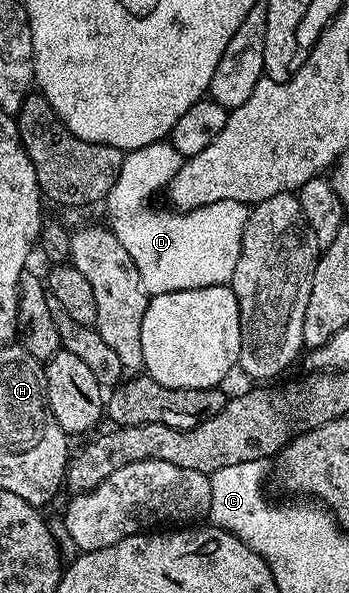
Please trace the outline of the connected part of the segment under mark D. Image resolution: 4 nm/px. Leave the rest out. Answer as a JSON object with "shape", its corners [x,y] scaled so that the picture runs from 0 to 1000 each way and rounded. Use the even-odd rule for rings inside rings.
{"shape":[[[470,239],[436,241],[433,245],[410,245],[410,251],[387,251],[361,260],[358,270],[352,272],[352,285],[341,285],[341,298],[330,305],[330,312],[318,319],[307,337],[307,347],[312,347],[309,381],[330,393],[330,400],[341,400],[341,413],[352,413],[352,420],[364,420],[364,427],[375,427],[375,440],[387,440],[387,454],[398,460],[404,486],[415,489],[418,497],[430,501],[464,497],[467,494],[501,494],[504,491],[570,487],[573,484],[630,484],[653,479],[673,460],[673,440],[685,440],[691,408],[696,406],[696,386],[708,379],[716,351],[685,339],[628,339],[625,342],[607,342],[605,346],[573,349],[556,356],[504,356],[496,352],[481,352],[484,356],[436,356],[436,352],[427,351],[427,334],[433,334],[447,322],[461,320],[464,324],[479,312],[479,288],[473,295],[473,248],[476,243]]]}

